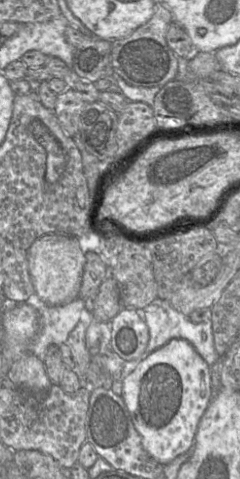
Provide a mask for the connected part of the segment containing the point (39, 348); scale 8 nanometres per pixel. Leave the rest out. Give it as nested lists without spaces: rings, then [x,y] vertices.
[[[36,295],[29,297],[26,302],[32,304],[39,313],[39,331],[29,345],[29,352],[33,353],[43,361],[46,350],[50,345],[56,345],[60,347],[62,344],[65,344],[70,332],[80,321],[82,311],[85,308],[85,303],[83,299],[78,297],[73,301],[63,305],[50,306],[40,300]]]

